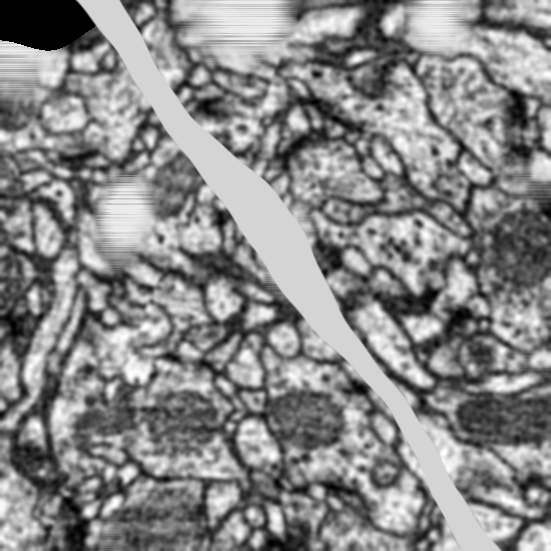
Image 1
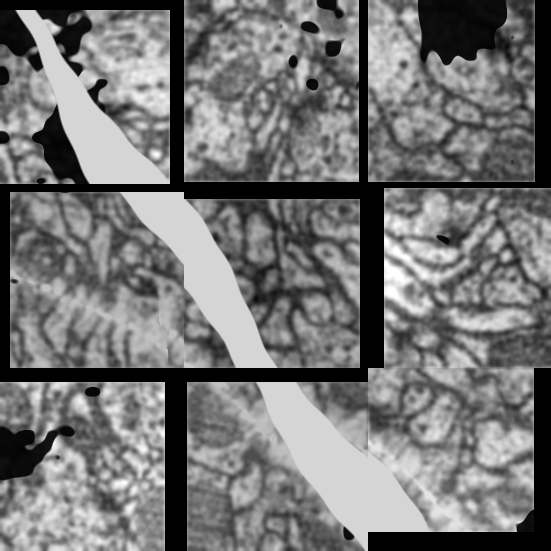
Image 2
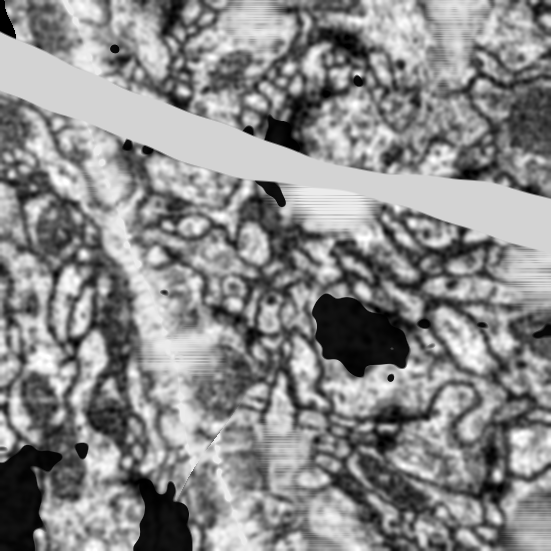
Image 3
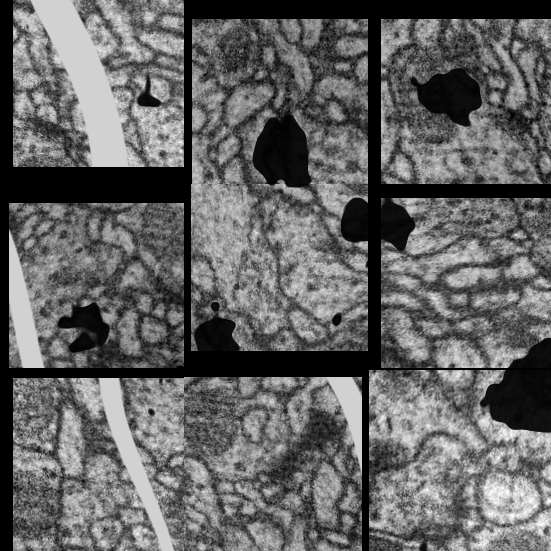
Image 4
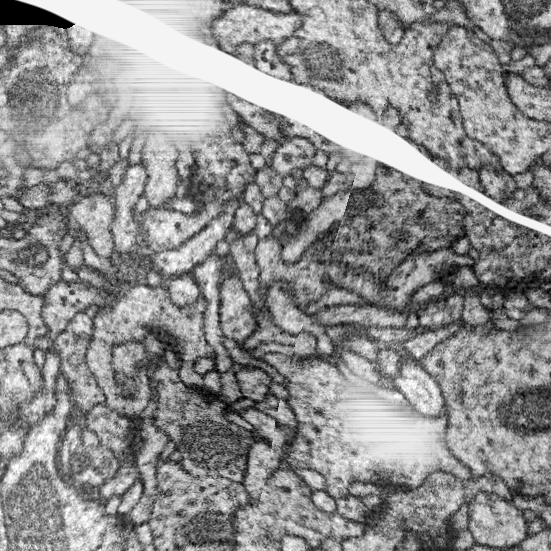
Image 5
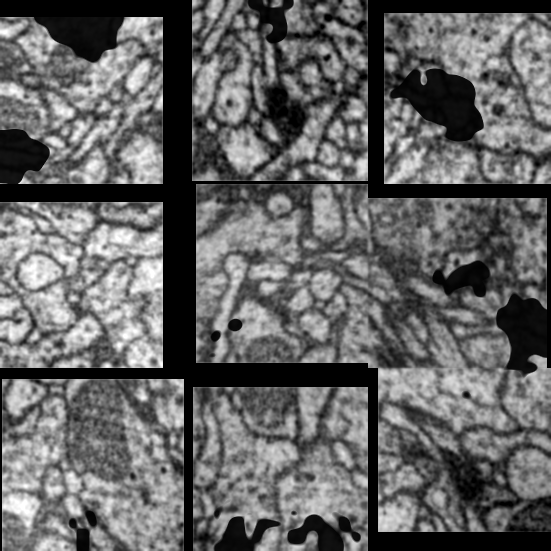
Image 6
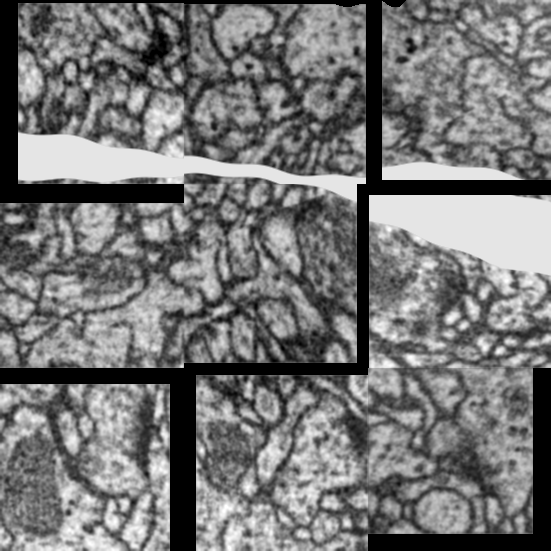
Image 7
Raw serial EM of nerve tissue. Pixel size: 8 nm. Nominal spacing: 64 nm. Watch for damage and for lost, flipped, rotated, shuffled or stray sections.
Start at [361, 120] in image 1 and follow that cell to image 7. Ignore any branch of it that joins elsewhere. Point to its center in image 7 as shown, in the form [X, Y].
[342, 28]

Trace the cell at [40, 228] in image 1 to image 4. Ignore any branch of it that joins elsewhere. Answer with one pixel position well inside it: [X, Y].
[269, 537]

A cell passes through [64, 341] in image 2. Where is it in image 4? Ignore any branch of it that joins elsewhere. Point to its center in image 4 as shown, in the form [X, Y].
[246, 99]

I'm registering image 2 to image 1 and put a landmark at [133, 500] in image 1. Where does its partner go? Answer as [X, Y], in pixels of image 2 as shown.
[157, 484]

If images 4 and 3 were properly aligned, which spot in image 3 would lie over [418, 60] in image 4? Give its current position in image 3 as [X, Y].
[64, 432]

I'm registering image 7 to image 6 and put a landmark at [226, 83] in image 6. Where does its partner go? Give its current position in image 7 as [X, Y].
[169, 139]

